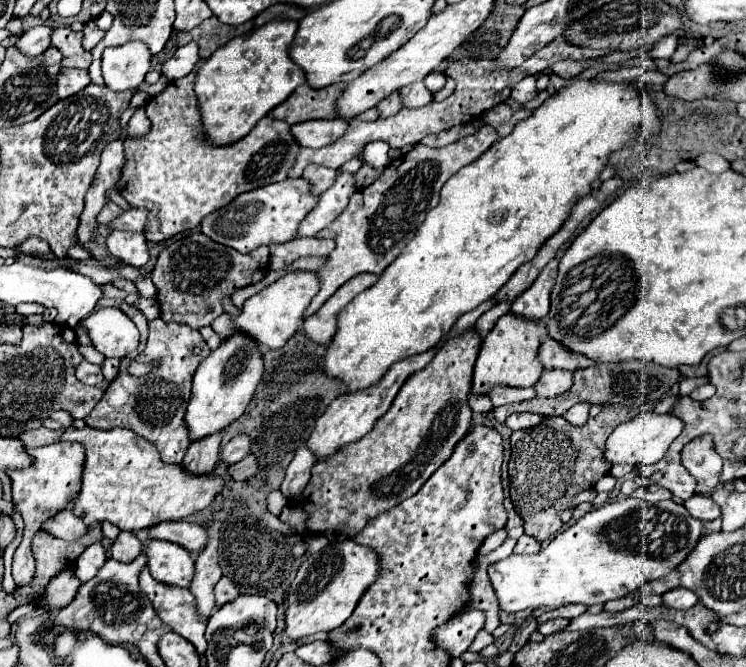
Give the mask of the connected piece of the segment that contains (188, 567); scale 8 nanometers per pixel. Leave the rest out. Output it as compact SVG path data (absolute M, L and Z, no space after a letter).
M148 539L142 551L148 557L148 567L156 581L180 587L190 585L194 575L194 559L184 547L168 541Z

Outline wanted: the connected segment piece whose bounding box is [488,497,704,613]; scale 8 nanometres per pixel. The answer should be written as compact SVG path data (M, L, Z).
M628 497L628 499L606 503L600 509L588 511L572 527L568 527L562 533L556 533L554 539L536 555L510 555L508 559L492 563L488 567L488 575L496 589L500 609L508 613L518 613L522 609L538 609L538 607L556 609L568 603L584 603L584 605L606 603L610 599L618 599L638 591L644 581L654 581L668 575L698 545L702 537L702 529L704 523L688 515L684 505L678 505L674 501L636 505L636 499Z

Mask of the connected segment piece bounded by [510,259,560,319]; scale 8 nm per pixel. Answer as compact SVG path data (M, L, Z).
M552 259L542 273L538 275L538 279L530 285L528 291L524 291L512 305L510 311L526 317L526 319L542 319L548 315L550 311L550 291L554 287L554 279L558 275L558 259Z

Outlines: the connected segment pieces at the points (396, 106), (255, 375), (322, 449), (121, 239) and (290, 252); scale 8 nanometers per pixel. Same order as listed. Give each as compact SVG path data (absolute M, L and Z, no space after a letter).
M392 93L390 97L382 99L382 101L376 105L376 109L378 109L380 117L392 117L392 115L396 115L396 113L402 109L402 103L400 103L398 93Z
M236 331L236 335L232 335L230 339L224 339L220 347L214 349L194 373L192 397L186 409L186 425L190 429L190 439L196 441L216 431L222 431L234 419L238 419L246 411L258 383L262 381L262 375L264 375L262 351L250 339L250 335Z
M442 339L442 343L438 343L438 347L434 351L424 351L422 355L412 355L410 359L400 359L398 363L394 363L390 367L390 371L386 371L386 375L378 383L374 383L374 387L366 387L366 391L350 391L350 393L338 395L330 403L330 407L318 417L316 427L314 427L314 431L312 431L310 439L308 439L308 447L316 453L316 457L318 459L324 459L324 457L332 455L334 451L338 451L342 445L352 443L352 441L364 437L372 429L374 421L388 411L388 407L394 401L394 397L396 397L398 389L402 387L402 383L412 373L416 373L418 369L424 369L432 361L432 357L436 355L436 351L442 345L444 345L444 339Z
M110 231L106 237L106 247L110 255L122 259L126 265L142 267L148 261L146 237L128 231Z
M298 237L286 243L270 245L270 269L284 271L290 263L298 257L314 257L314 255L330 255L334 251L332 239L318 239L318 237Z

